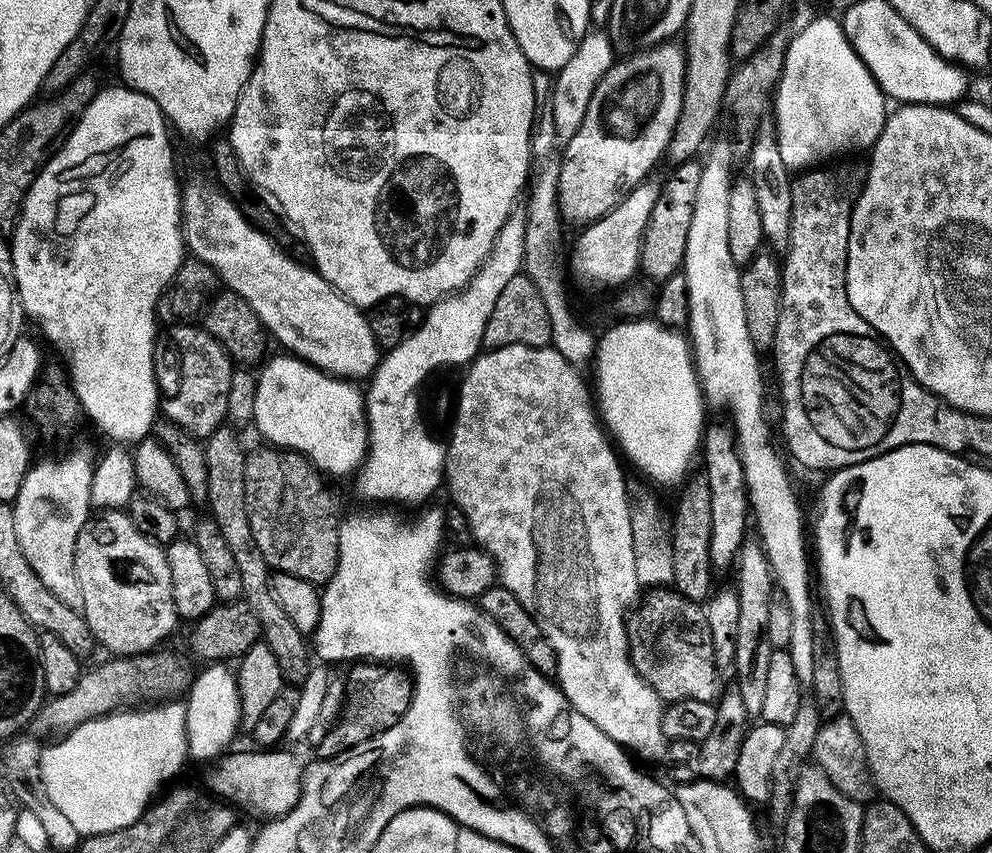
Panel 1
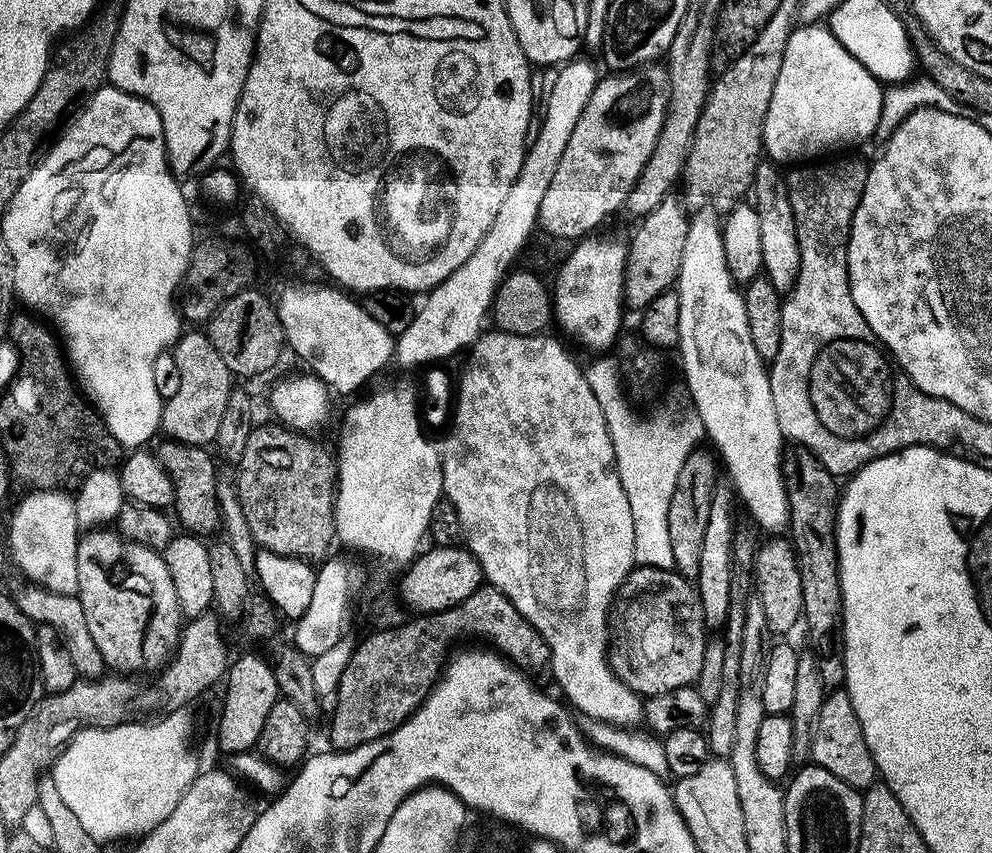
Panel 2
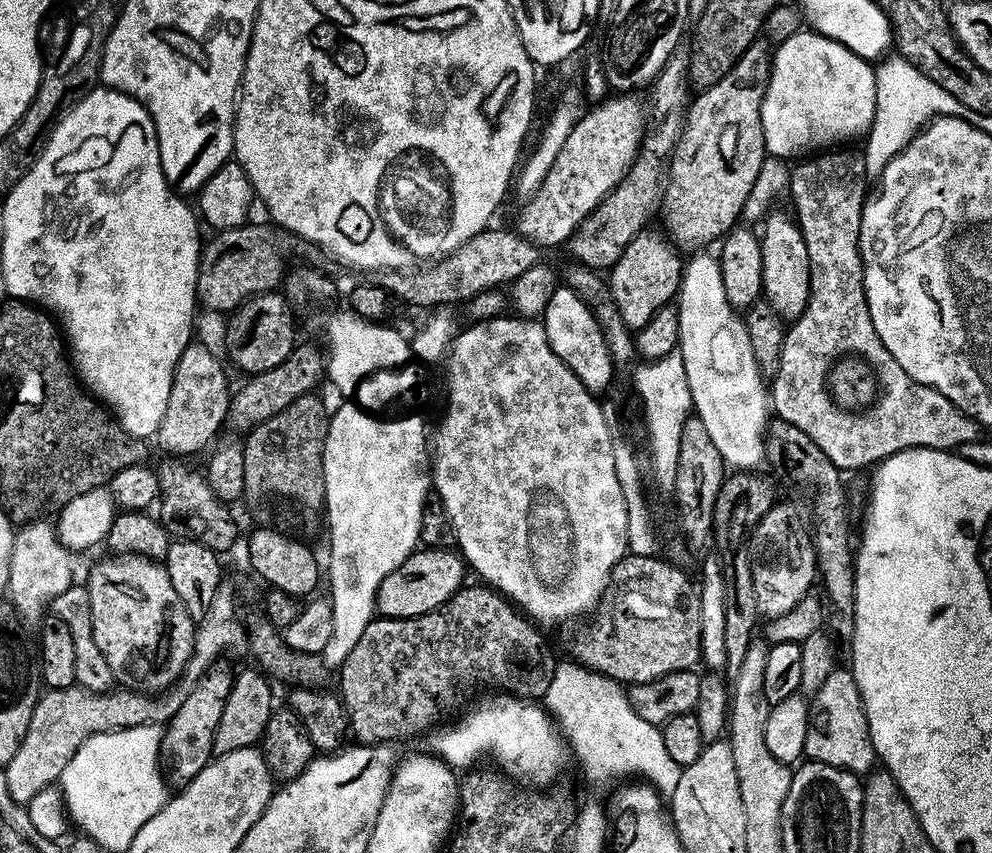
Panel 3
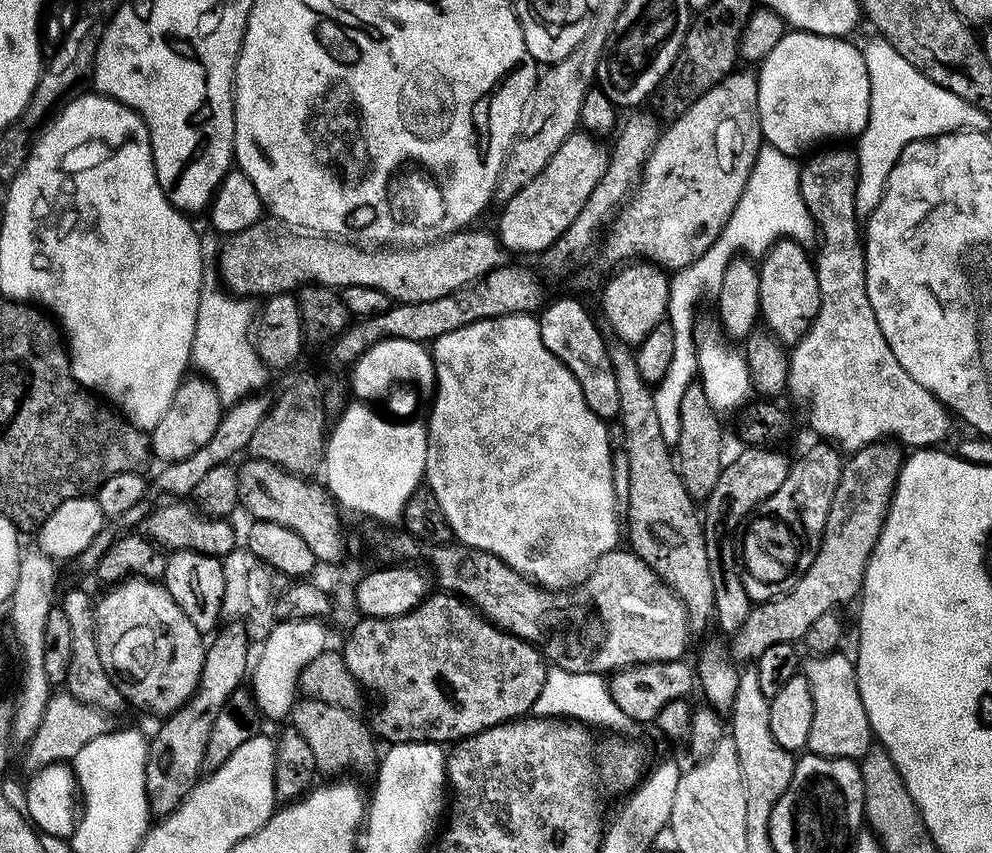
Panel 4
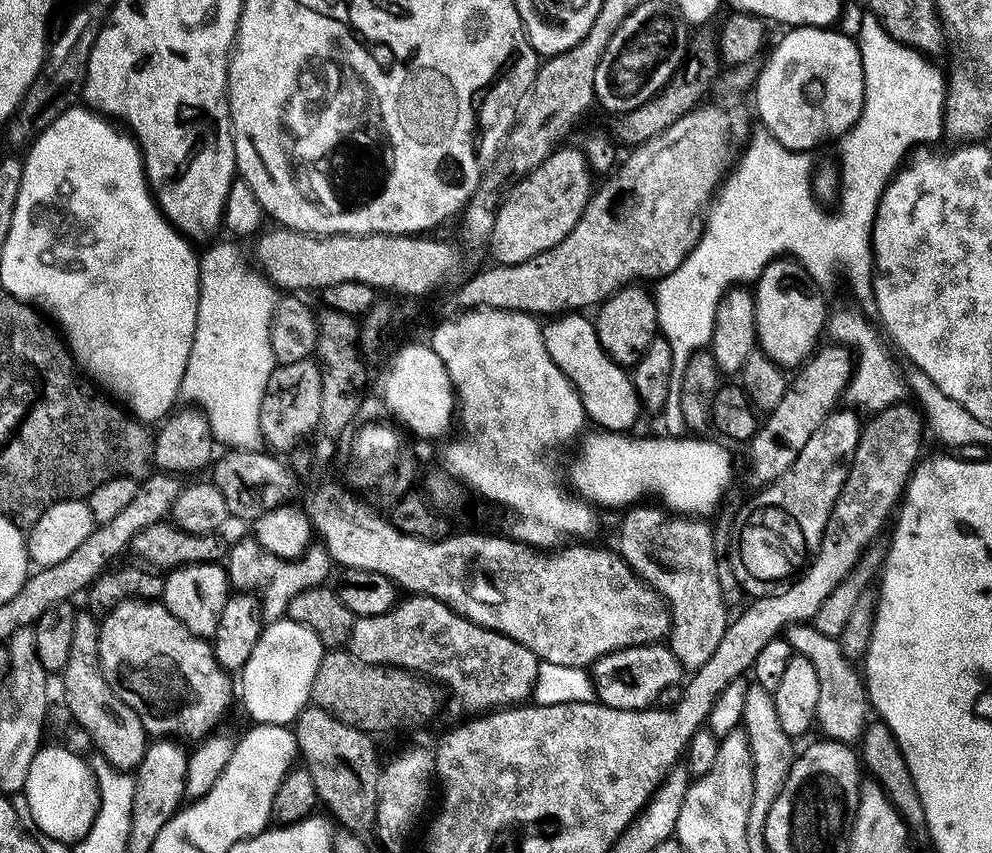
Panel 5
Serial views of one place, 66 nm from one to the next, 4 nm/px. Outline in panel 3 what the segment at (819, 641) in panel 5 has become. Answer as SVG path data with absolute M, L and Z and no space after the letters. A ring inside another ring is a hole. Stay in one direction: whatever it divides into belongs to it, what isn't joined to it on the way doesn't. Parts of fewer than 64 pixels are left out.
M847 667L833 668L811 701L810 727L806 734L804 756L808 760L822 762L826 766L838 766L857 774L873 771L877 763L878 757L870 738L870 726L866 722L858 682Z

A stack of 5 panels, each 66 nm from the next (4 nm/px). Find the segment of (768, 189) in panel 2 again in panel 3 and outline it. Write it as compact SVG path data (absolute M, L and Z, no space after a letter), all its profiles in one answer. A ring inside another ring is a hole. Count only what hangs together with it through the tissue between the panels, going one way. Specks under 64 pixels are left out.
M772 212L760 232L762 252L763 295L773 304L774 309L786 318L795 318L808 301L810 260L806 242L801 238L801 230L795 219L787 212Z

